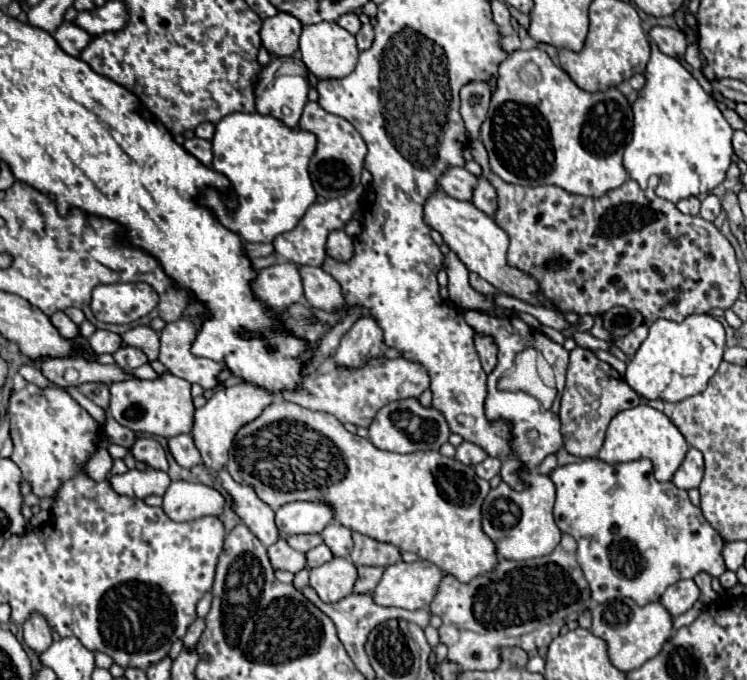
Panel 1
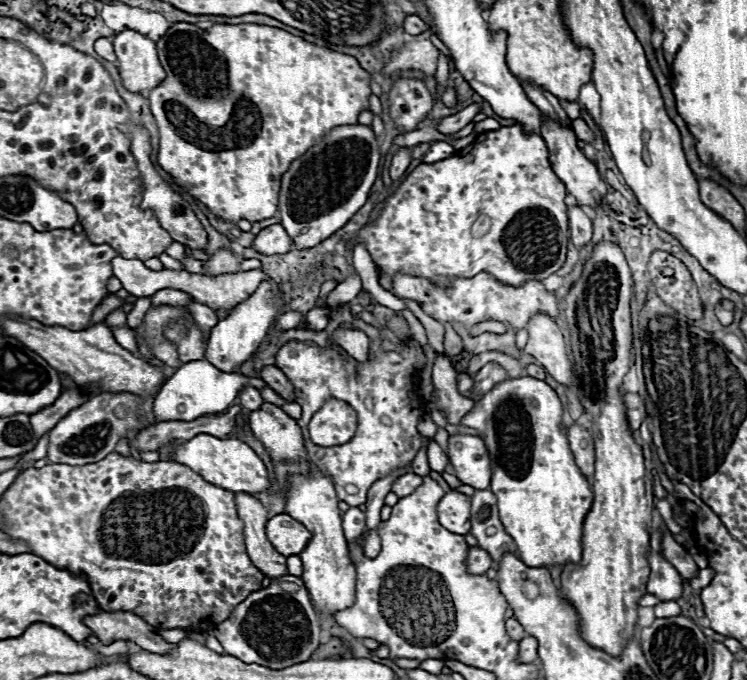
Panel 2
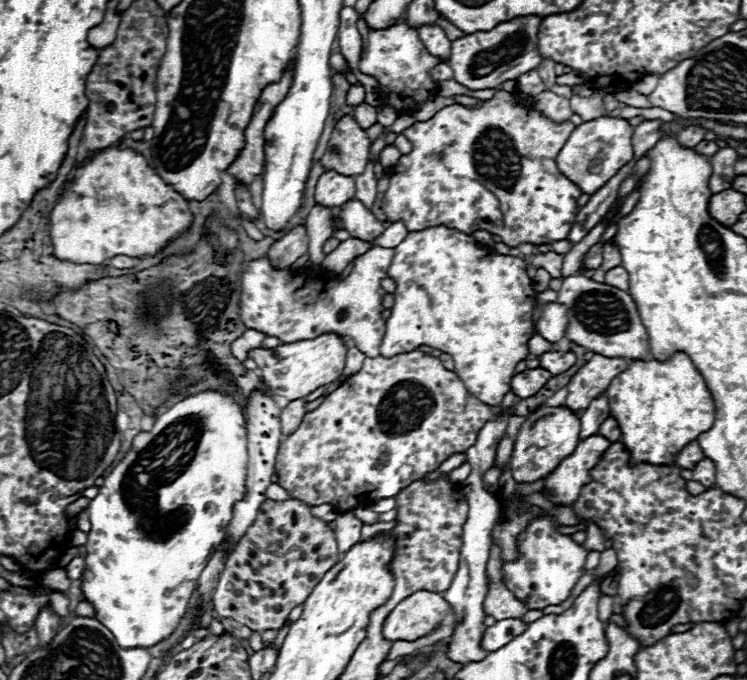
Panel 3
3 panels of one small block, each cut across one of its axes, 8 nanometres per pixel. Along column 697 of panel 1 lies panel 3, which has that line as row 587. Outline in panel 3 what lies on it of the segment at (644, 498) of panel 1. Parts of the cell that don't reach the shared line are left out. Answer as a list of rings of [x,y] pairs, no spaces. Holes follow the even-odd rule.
[[[550,514],[532,518],[528,528],[520,532],[520,536],[516,536],[518,558],[514,562],[502,564],[506,588],[530,610],[562,604],[572,594],[580,576],[586,574],[584,564],[588,558],[588,550],[584,548],[584,544],[574,542],[572,536],[560,534],[558,528],[560,524]]]

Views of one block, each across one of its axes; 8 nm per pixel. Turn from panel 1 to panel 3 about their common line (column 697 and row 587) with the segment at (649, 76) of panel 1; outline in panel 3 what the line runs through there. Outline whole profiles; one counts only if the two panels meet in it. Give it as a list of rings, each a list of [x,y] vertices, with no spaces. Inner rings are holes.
[[[204,390],[162,412],[150,432],[136,434],[132,450],[104,478],[98,496],[88,504],[90,532],[84,544],[86,568],[80,580],[96,620],[116,636],[122,648],[150,648],[174,634],[190,608],[200,572],[224,538],[234,504],[244,498],[246,466],[246,416],[242,408],[226,392]]]

